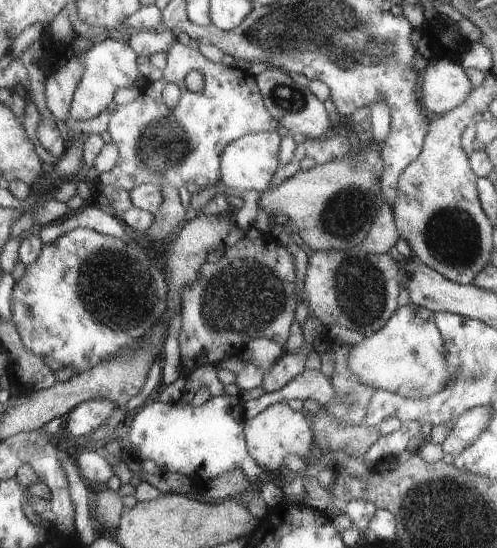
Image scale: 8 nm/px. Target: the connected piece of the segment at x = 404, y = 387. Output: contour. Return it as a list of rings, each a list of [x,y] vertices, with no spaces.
[[[408,303],[398,307],[384,325],[373,334],[366,335],[356,345],[351,345],[347,353],[347,368],[356,379],[376,390],[402,395],[406,398],[422,399],[439,392],[454,377],[445,360],[445,349],[439,331],[432,319],[433,313],[426,308]]]

